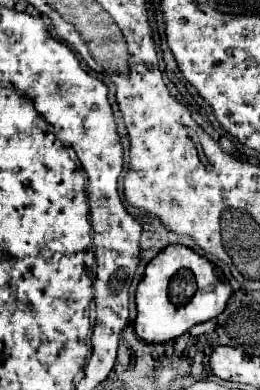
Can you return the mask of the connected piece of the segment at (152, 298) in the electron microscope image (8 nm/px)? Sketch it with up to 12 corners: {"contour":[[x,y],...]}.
{"contour":[[168,245],[136,289],[134,329],[166,343],[232,295],[212,263]]}

